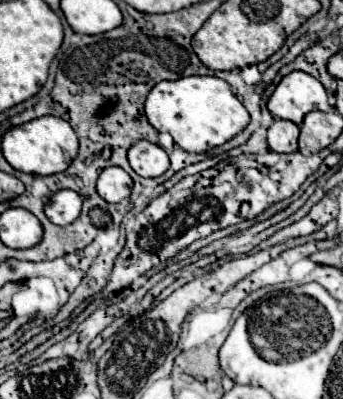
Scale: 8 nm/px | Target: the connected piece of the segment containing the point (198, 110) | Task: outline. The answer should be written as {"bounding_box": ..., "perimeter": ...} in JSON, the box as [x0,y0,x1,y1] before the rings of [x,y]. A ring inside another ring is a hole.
{"bounding_box":[146,77,250,153],"perimeter":[[[182,77],[178,81],[158,83],[146,99],[146,115],[148,115],[150,125],[156,131],[170,133],[174,137],[176,145],[188,153],[206,153],[218,145],[224,145],[226,141],[236,137],[240,131],[244,131],[246,125],[250,123],[250,115],[248,115],[246,107],[230,91],[230,85],[218,77]]]}

